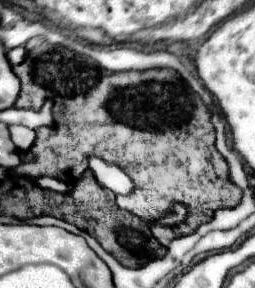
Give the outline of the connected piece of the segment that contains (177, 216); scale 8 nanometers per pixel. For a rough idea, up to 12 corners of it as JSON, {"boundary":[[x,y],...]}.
{"boundary":[[174,204],[162,224],[180,224],[186,218],[186,206]]}

